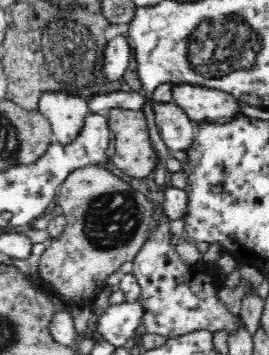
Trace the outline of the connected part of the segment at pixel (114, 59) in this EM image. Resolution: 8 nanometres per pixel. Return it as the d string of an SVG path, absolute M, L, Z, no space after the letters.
M118 35L104 46L101 73L107 82L120 80L127 71L127 65L133 59L127 37Z

